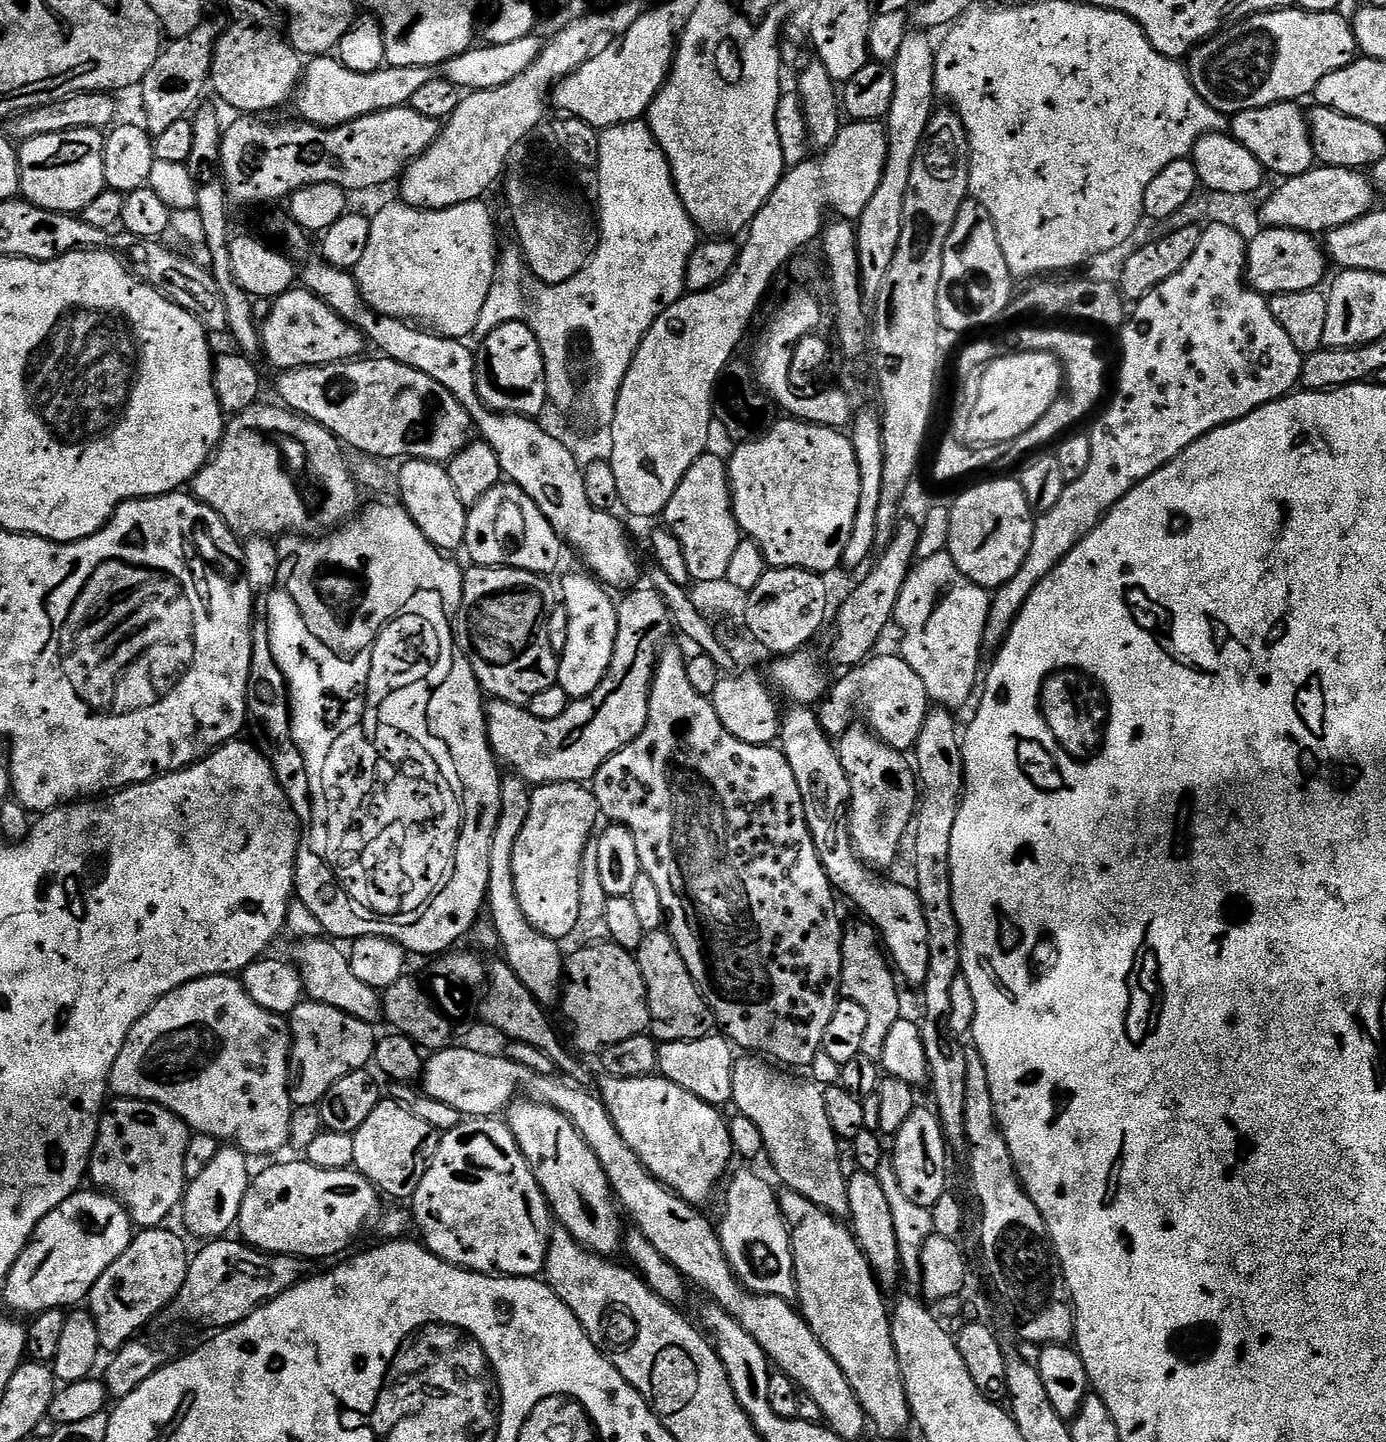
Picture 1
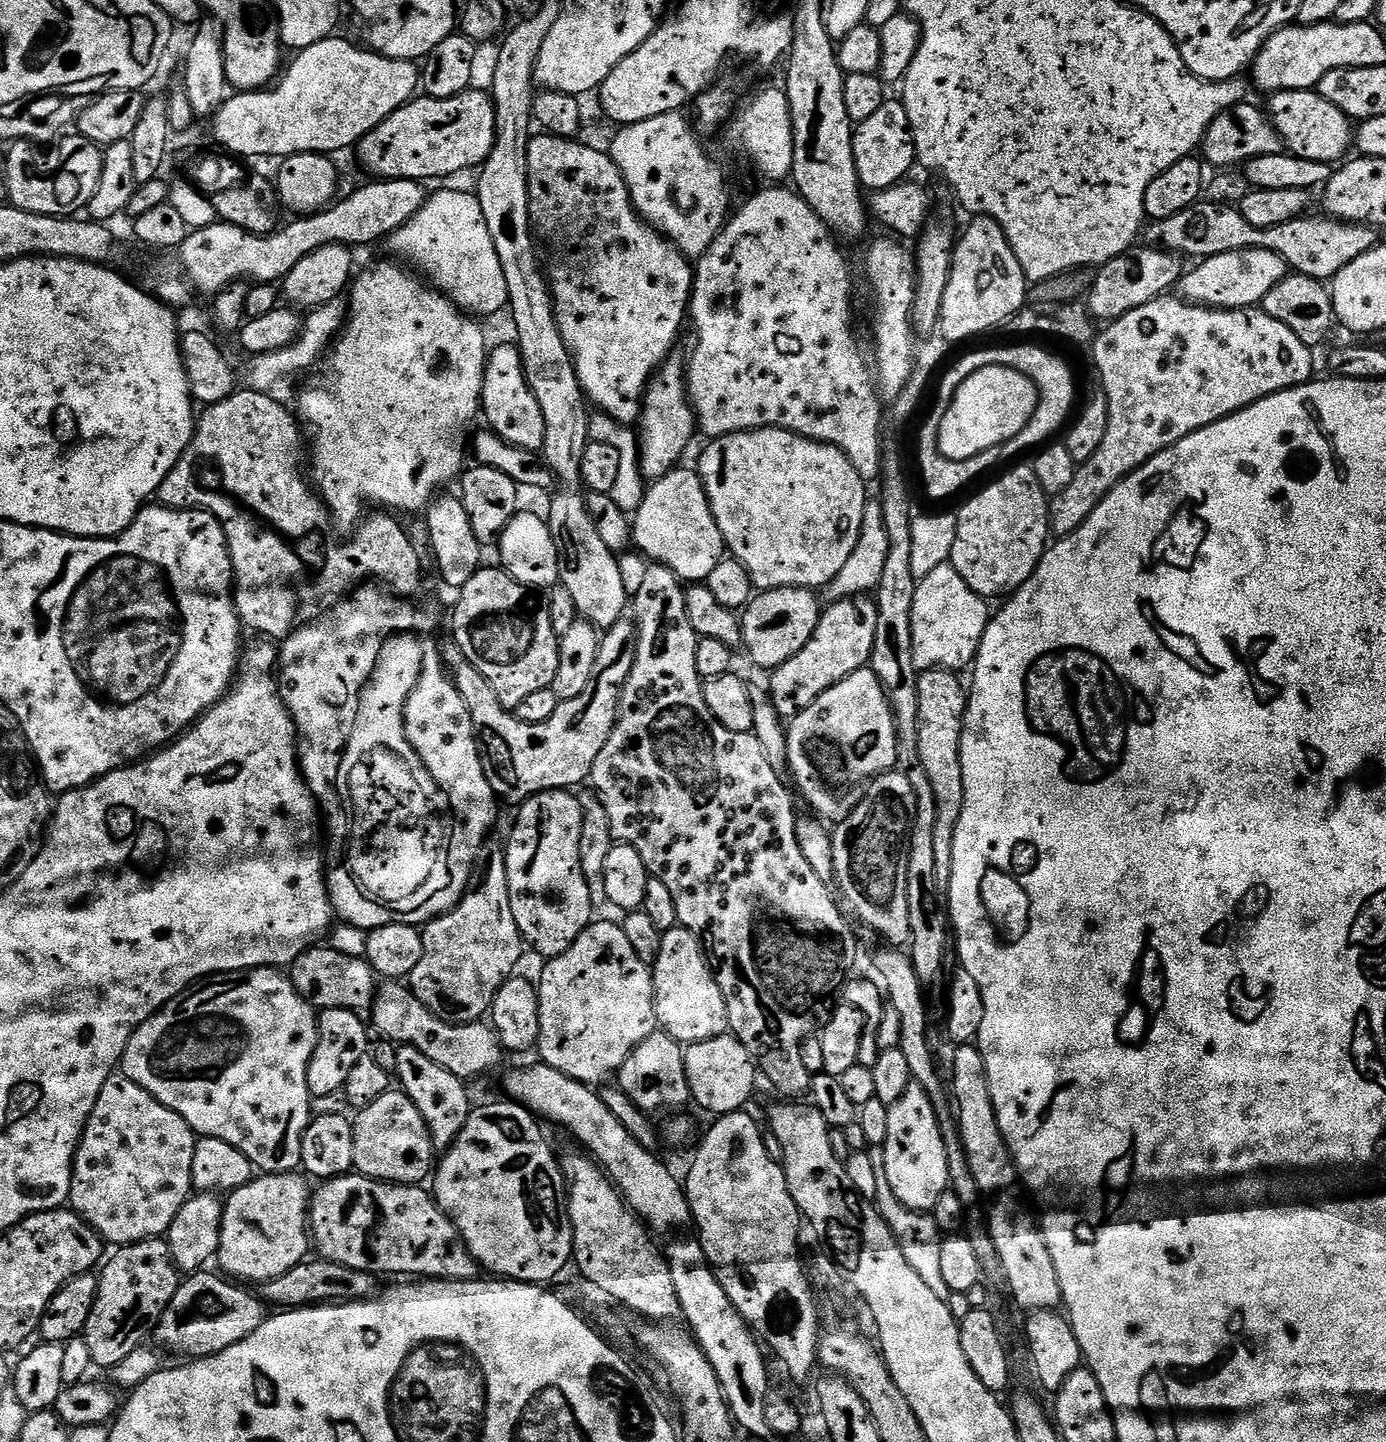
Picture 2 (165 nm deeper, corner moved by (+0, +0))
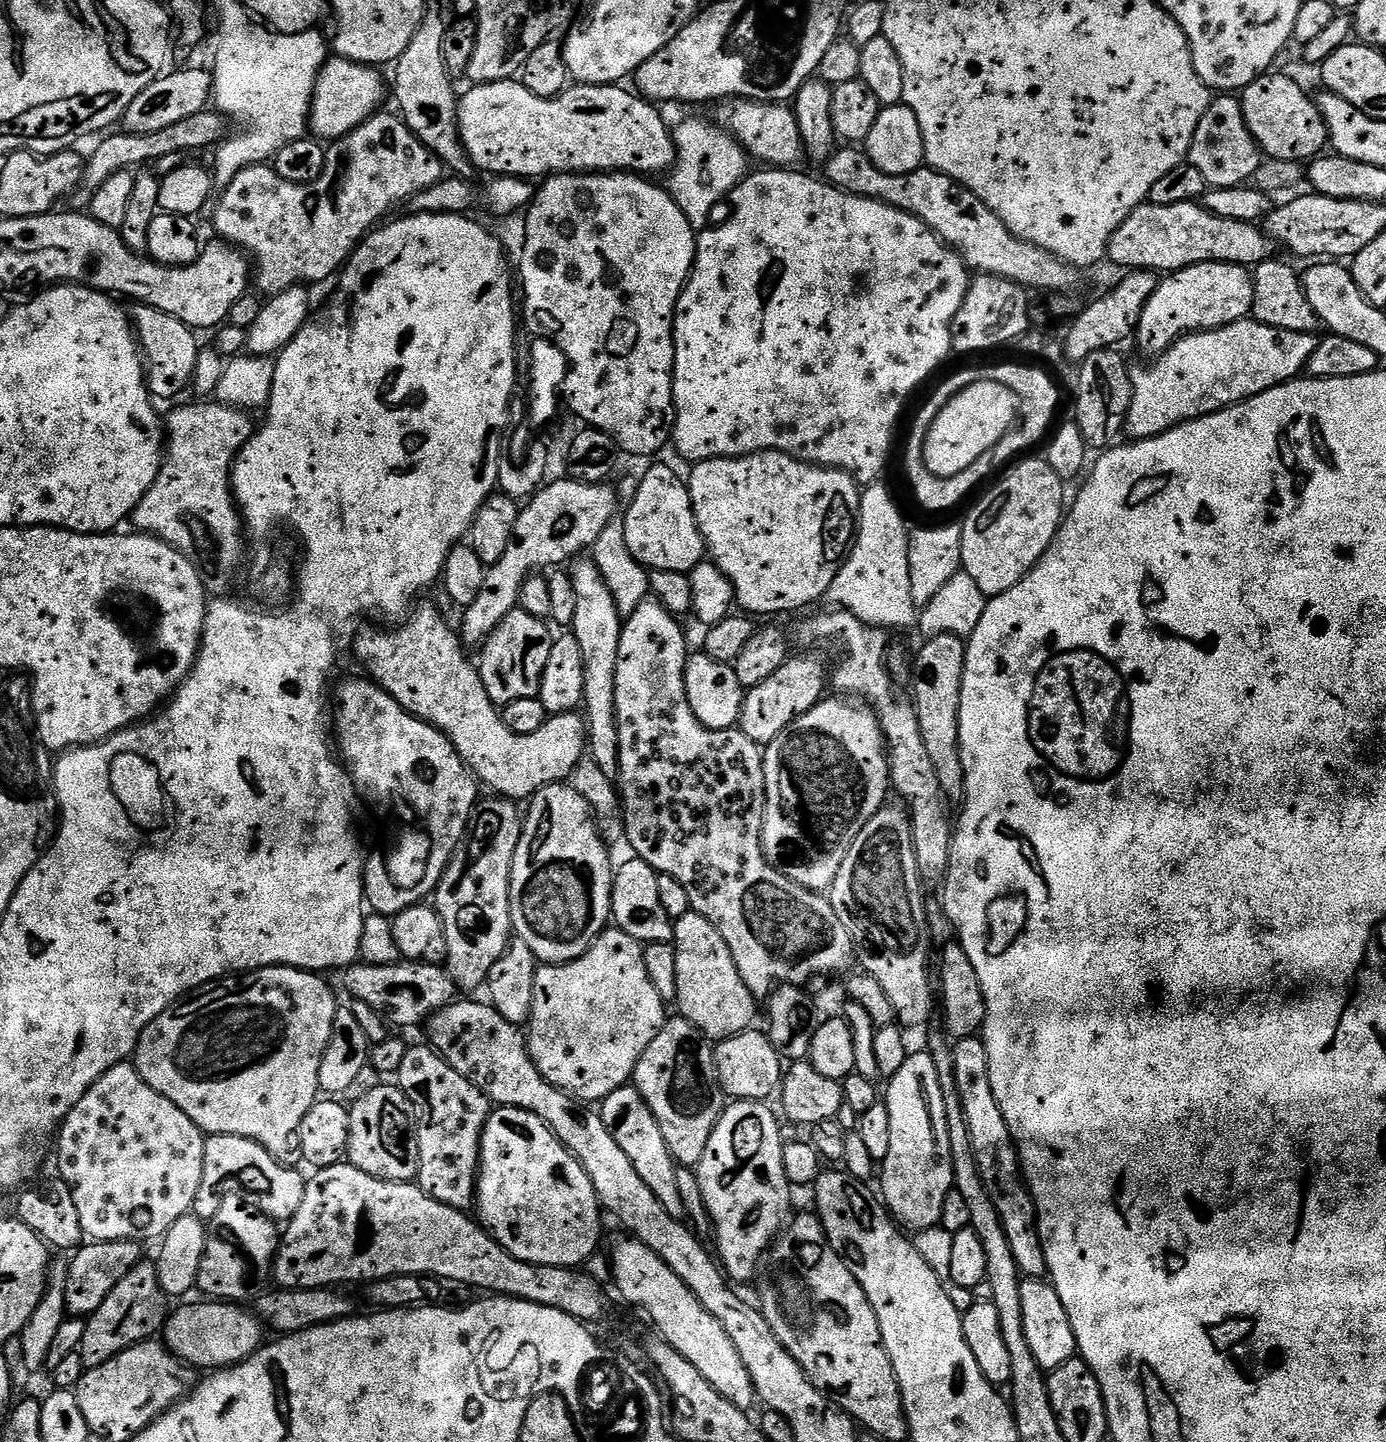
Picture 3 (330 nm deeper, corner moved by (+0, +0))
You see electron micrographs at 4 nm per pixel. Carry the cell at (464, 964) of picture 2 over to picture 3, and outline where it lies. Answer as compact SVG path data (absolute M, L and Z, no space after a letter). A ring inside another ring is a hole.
M484 802L477 803L464 838L434 893L434 907L446 934L446 971L457 989L465 988L468 994L487 981L494 962L502 958L514 939L510 878L521 827L519 815L488 816ZM488 840L492 841L488 844Z

